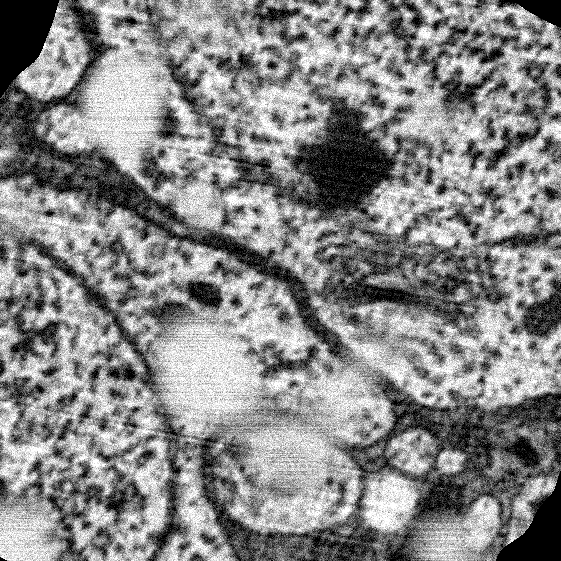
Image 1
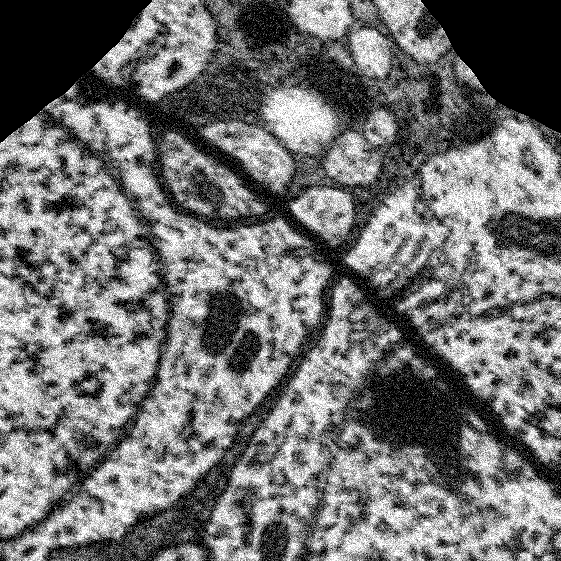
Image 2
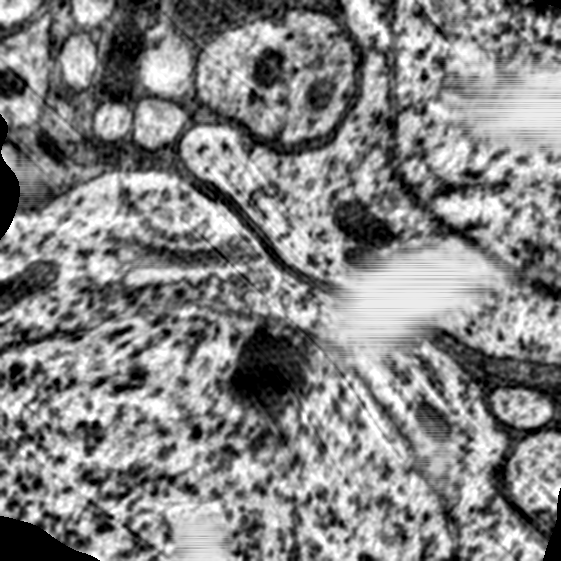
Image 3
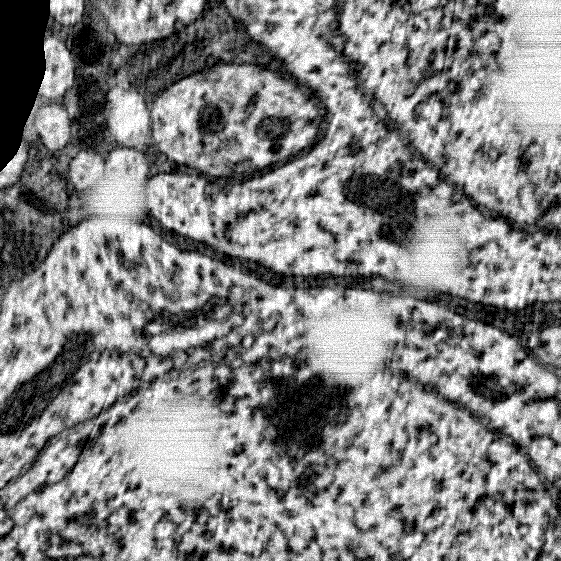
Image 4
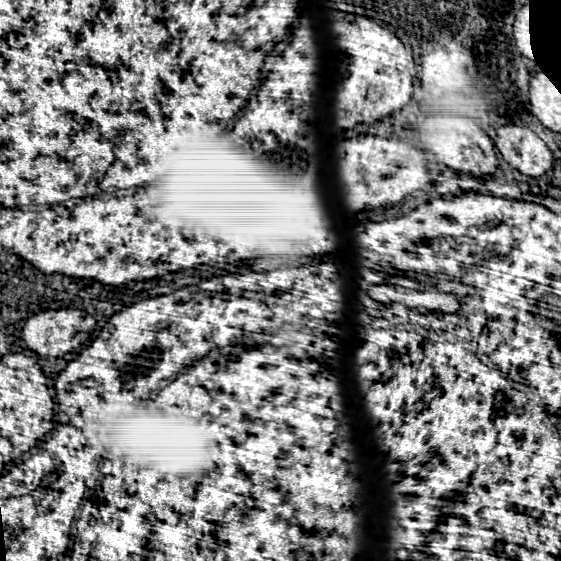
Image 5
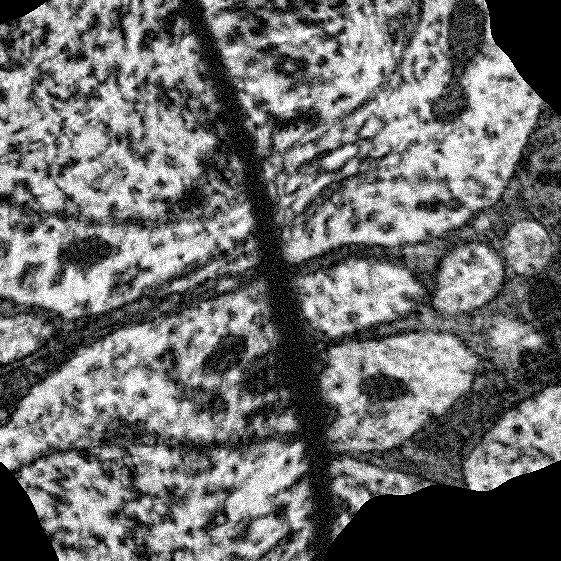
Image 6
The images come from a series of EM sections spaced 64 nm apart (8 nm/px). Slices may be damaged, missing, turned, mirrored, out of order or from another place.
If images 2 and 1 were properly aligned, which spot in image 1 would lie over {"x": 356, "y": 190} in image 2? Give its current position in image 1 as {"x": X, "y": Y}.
{"x": 402, "y": 423}

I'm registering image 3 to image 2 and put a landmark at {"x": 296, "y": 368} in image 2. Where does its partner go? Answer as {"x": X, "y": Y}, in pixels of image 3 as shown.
{"x": 323, "y": 288}

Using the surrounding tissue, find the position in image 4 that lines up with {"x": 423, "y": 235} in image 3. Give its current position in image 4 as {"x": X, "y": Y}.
{"x": 442, "y": 201}

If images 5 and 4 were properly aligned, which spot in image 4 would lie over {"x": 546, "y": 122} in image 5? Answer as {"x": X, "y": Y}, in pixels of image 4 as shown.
{"x": 61, "y": 146}

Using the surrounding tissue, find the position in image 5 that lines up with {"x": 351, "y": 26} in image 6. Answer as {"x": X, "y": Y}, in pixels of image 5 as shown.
{"x": 464, "y": 423}

